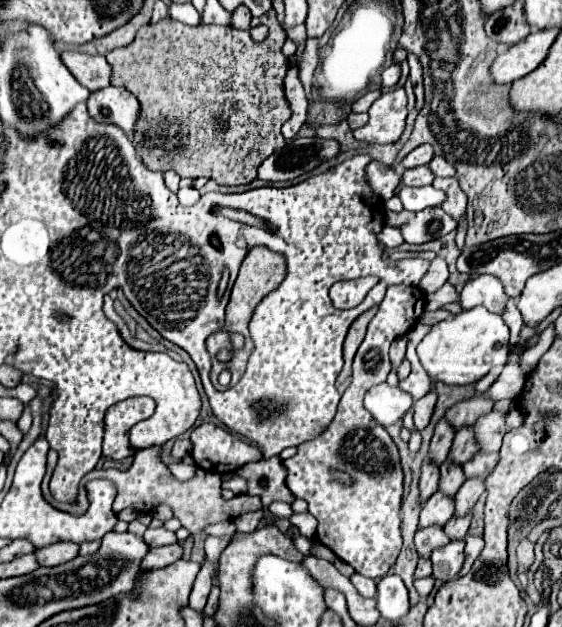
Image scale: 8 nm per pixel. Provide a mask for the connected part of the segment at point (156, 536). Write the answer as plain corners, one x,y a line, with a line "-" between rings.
148,528
144,532
144,542
152,548
156,546
168,546
168,544
176,544
176,534
166,530
166,528

